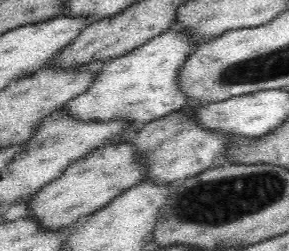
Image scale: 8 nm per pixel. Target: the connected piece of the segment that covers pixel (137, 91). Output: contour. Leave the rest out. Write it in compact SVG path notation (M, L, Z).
M173 27L164 31L161 35L149 39L145 45L121 57L103 62L99 75L95 77L89 91L77 95L69 103L65 103L62 109L81 120L125 118L139 124L177 111L189 100L183 88L179 87L179 75L183 63L187 61L189 53L193 53L202 43L203 41L197 41L197 38L185 28Z

